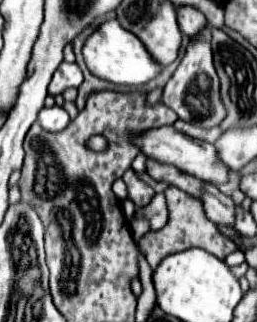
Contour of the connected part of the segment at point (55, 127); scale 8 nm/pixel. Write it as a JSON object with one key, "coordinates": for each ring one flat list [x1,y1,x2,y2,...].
{"coordinates":[[54,105,54,107,44,107,40,113,38,113,38,123,42,125,42,129,46,131,62,131,66,125,68,125,70,117,68,113]]}

